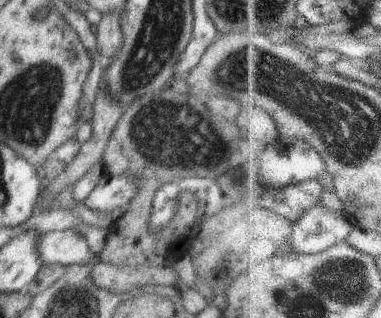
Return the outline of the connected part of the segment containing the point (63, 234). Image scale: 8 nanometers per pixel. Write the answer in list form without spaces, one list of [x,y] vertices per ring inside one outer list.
[[[53,228],[37,239],[39,257],[44,265],[59,264],[64,267],[85,265],[89,261],[99,263],[98,255],[94,254],[77,229]]]

